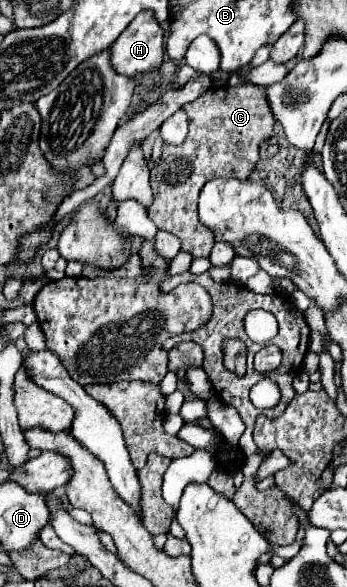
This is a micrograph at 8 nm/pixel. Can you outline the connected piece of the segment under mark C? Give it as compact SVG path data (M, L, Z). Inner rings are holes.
M240 81L234 87L222 87L212 89L218 91L218 95L200 95L196 101L186 103L182 109L188 115L190 131L188 139L182 145L164 145L162 147L162 161L158 165L160 169L160 187L152 187L154 191L154 203L148 207L148 217L156 223L158 229L174 233L182 241L182 251L190 253L192 257L208 257L214 245L212 231L204 227L198 219L198 195L206 181L212 179L212 171L216 171L216 177L238 177L248 179L258 163L258 145L272 137L274 125L278 123L272 115L272 109L268 109L268 97L264 85L254 85L250 81Z

